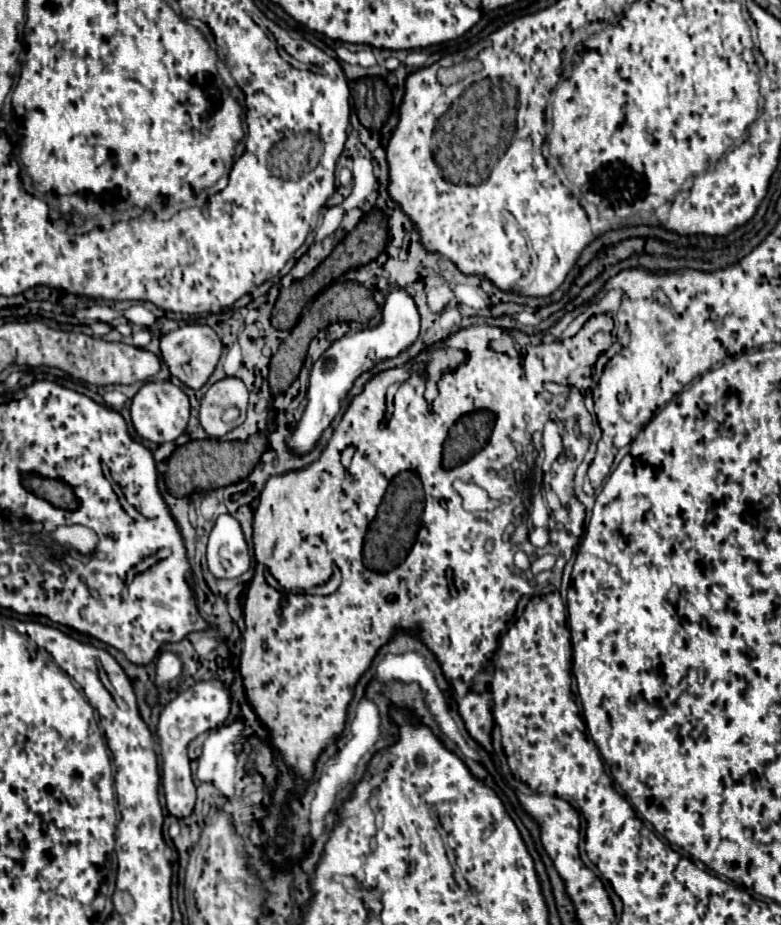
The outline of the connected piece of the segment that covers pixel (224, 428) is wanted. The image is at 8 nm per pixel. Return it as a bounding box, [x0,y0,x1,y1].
[200,378,248,438]

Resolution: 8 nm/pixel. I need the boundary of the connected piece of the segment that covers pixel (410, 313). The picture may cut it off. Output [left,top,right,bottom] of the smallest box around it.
[286,288,420,456]

